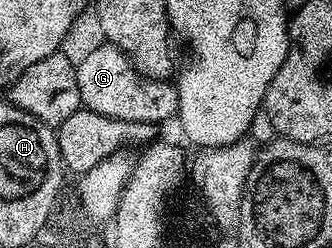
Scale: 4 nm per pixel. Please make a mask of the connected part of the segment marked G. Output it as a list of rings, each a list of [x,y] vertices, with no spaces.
[[[102,45],[93,47],[83,59],[78,59],[75,75],[80,103],[86,109],[113,120],[156,124],[167,122],[170,118],[172,121],[179,112],[178,85],[162,78],[146,78],[116,46]]]

